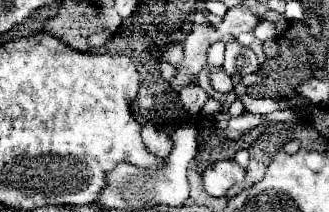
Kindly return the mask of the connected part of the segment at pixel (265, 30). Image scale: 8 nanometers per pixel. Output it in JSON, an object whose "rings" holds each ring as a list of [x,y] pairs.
{"rings":[[[259,21],[253,33],[255,33],[255,37],[257,37],[257,39],[265,41],[265,39],[271,39],[271,37],[275,35],[275,29],[273,29],[273,25],[271,25],[269,21]]]}

